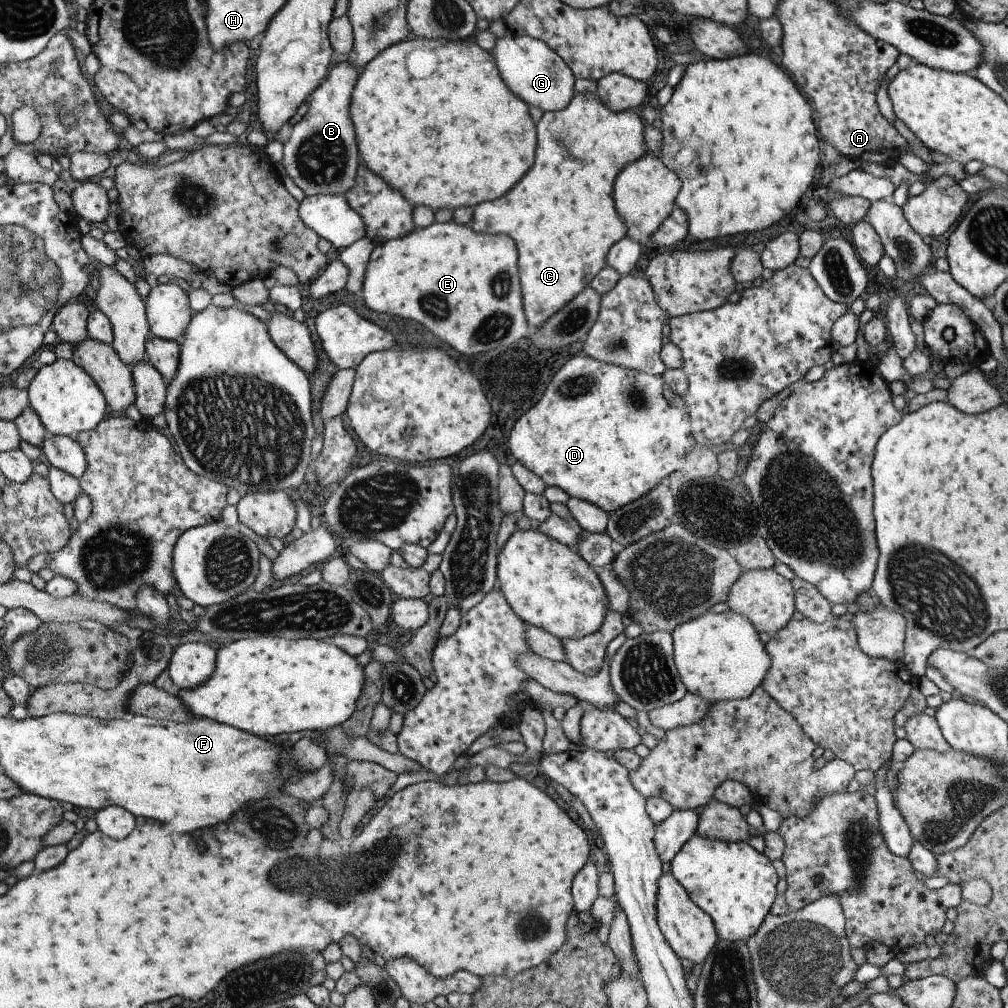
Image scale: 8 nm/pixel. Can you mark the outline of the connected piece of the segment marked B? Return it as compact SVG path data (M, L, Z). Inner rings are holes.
M342 60L334 64L326 82L313 93L308 113L299 123L291 126L284 137L281 164L306 197L342 195L355 185L361 160L349 115L349 101L359 73L348 61Z

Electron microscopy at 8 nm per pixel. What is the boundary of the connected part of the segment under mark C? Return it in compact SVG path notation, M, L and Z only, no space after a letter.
M597 92L575 93L565 109L543 112L536 124L536 162L526 176L506 196L494 202L481 202L474 208L470 224L474 232L508 234L518 246L523 309L530 328L538 328L588 287L594 276L607 266L610 247L627 236L627 226L614 208L612 186L626 165L649 153L643 135L645 124L634 110L610 110Z

